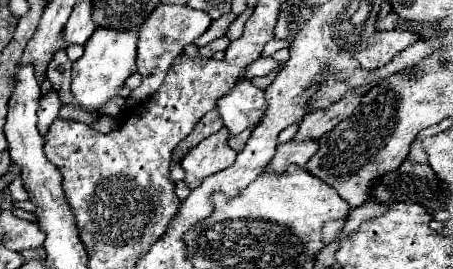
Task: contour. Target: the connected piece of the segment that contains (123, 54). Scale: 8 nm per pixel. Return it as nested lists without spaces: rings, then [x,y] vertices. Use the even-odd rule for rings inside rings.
[[[94,30],[90,40],[84,44],[84,56],[72,64],[70,90],[82,108],[98,110],[110,98],[118,96],[120,88],[124,88],[124,80],[136,72],[136,42],[138,34],[134,30]]]

